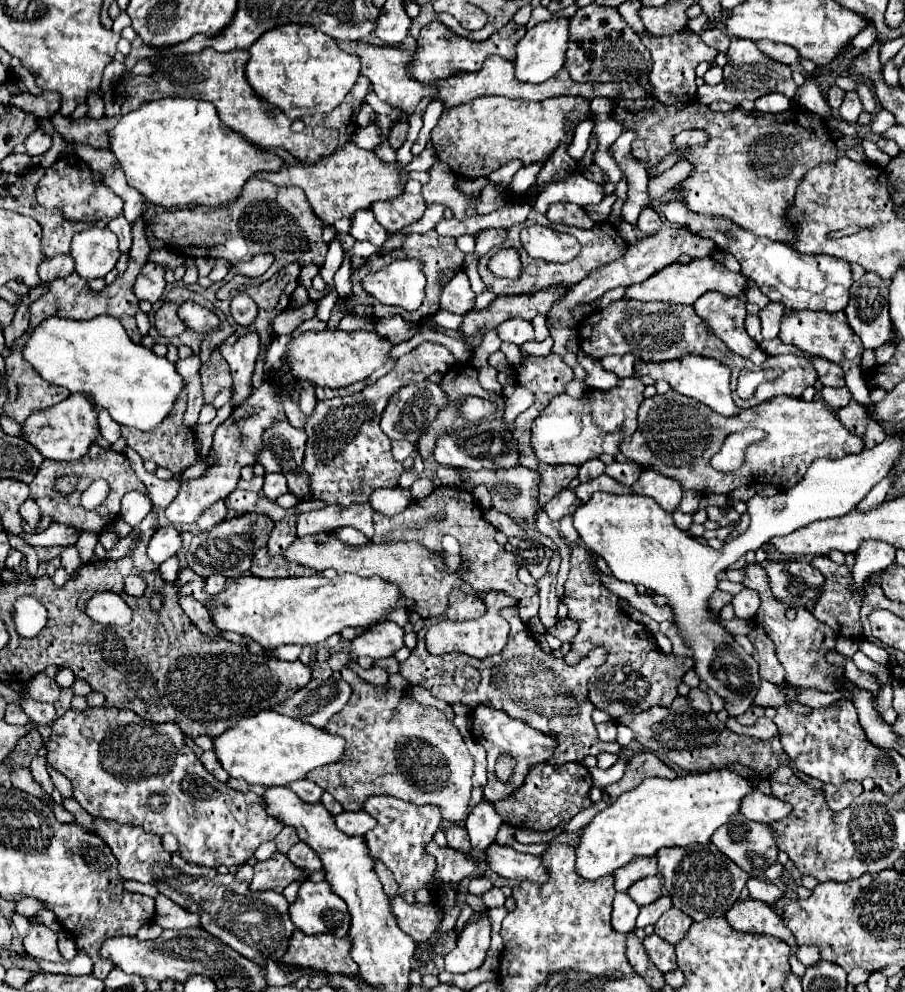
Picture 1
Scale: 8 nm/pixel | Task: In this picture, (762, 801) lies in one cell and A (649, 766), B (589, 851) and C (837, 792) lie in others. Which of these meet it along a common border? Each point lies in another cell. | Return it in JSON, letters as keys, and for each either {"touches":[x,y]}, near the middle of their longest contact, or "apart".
{"A":"apart","B":{"touches":[743,799]},"C":"apart"}

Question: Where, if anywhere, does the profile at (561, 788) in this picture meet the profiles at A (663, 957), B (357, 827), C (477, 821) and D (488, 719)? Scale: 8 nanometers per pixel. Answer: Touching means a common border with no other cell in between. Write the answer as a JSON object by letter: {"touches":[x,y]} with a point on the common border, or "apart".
{"A":"apart","B":"apart","C":{"touches":[498,813]},"D":{"touches":[523,781]}}

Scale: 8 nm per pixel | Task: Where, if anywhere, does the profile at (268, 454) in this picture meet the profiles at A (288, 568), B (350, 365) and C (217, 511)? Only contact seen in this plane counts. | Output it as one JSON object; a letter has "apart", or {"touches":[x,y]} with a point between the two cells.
{"A":"apart","B":"apart","C":"apart"}

